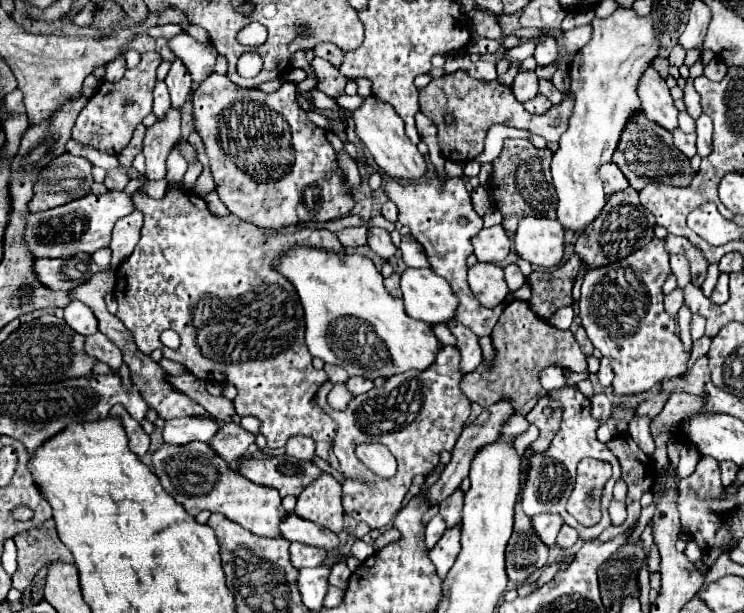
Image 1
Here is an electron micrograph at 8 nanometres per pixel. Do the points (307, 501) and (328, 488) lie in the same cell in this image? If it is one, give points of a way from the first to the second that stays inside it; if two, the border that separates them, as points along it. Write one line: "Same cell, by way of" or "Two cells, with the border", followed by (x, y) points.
Same cell, by way of (322, 501)

